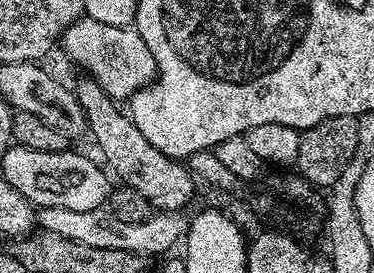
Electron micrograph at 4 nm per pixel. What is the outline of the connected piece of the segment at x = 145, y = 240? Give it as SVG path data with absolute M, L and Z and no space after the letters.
M44 206L38 211L37 222L42 229L57 232L57 236L66 236L68 240L77 240L77 244L89 244L89 248L109 248L124 250L150 256L150 254L166 255L187 233L188 219L182 213L155 212L141 224L129 224L129 220L117 220L110 209L100 208L89 212L73 212L73 208L57 208Z

